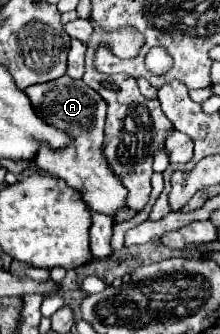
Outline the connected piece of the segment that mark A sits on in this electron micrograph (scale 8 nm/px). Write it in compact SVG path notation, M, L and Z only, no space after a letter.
M61 76L55 82L29 86L25 94L31 98L33 108L41 114L43 120L67 130L73 140L71 146L63 150L47 150L47 146L43 146L43 150L39 150L37 166L51 176L63 178L73 190L83 196L91 212L115 218L121 208L127 208L127 188L113 174L103 154L103 126L107 114L107 104L103 102L103 98L83 80L73 80L67 76Z

